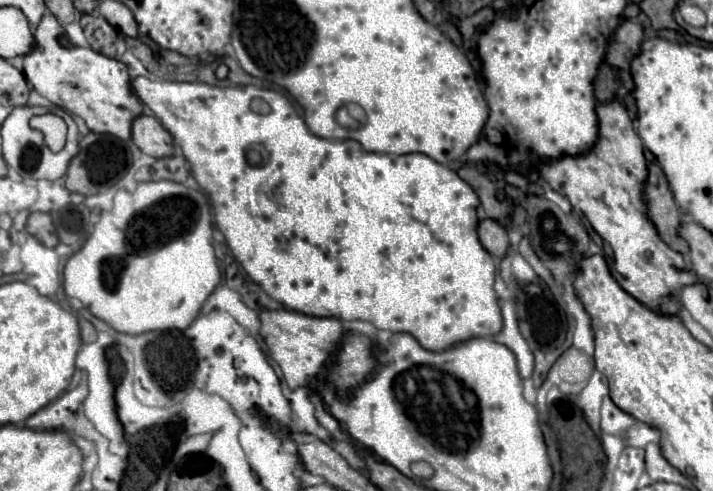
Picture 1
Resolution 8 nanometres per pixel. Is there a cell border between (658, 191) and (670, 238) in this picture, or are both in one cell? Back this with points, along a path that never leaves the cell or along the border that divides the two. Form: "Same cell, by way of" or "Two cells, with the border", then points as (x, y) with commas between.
Same cell, by way of (662, 215)

